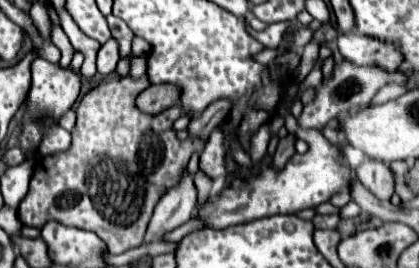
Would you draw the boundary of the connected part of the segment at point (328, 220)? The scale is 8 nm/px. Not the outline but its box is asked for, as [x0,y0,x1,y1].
[313,214,340,229]

